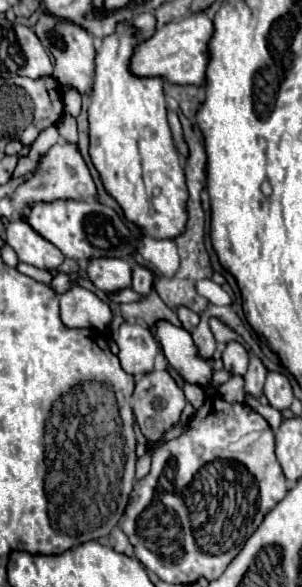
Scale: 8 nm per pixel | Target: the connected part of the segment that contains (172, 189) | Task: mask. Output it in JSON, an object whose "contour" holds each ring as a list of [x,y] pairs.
{"contour":[[[130,21],[118,23],[116,31],[102,39],[94,57],[94,85],[90,91],[88,121],[90,121],[90,155],[94,167],[100,171],[106,191],[120,203],[128,221],[142,227],[154,239],[174,239],[186,225],[186,177],[180,153],[174,147],[172,133],[166,119],[166,97],[162,77],[138,77],[130,71],[134,49],[144,41]]]}

